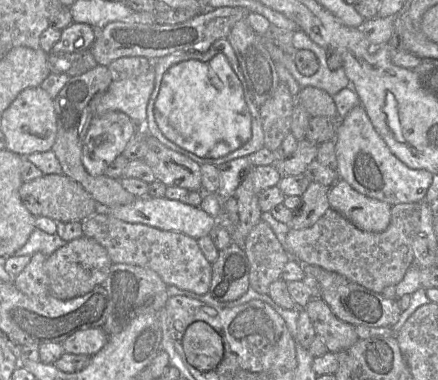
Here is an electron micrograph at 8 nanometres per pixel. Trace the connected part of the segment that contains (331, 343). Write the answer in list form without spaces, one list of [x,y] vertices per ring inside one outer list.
[[[311,299],[304,308],[328,352],[338,353],[359,340],[355,326],[338,319],[323,299]]]

